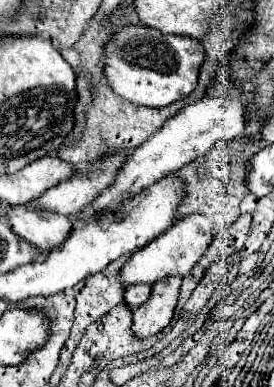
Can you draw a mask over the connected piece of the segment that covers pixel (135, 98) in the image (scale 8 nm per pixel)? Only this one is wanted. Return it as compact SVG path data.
M125 26L109 36L105 50L103 74L111 90L135 106L169 106L183 100L197 86L199 68L205 50L199 40L177 34L163 34L149 26Z

